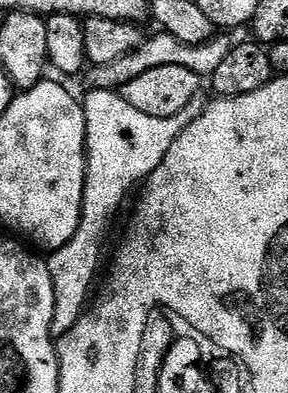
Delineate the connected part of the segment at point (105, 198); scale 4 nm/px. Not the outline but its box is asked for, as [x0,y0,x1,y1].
[47,89,207,337]

